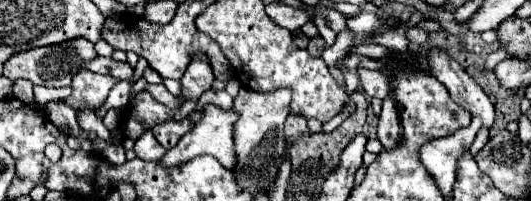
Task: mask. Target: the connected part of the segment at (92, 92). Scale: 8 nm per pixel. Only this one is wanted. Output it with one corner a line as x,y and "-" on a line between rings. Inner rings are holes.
79,70
73,76
73,92
69,98
65,98
63,102
67,106
71,106
73,110
81,110
81,108
91,108
97,110
105,98
109,96
111,88
117,84
119,80
113,76
105,76
105,74
95,74
89,70

